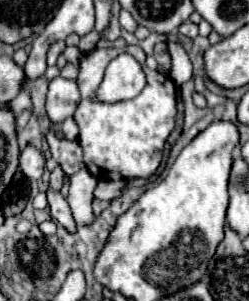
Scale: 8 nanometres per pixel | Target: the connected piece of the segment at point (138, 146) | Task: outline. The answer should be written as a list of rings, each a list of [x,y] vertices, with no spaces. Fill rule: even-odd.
[[[127,45],[123,49],[95,47],[93,51],[81,55],[77,85],[81,91],[81,103],[79,103],[73,119],[79,125],[77,141],[83,149],[83,163],[89,169],[89,173],[103,181],[151,177],[161,163],[165,141],[175,127],[175,115],[177,115],[175,83],[169,79],[169,75],[151,71],[149,67],[145,67],[145,53],[137,45]],[[119,53],[131,53],[141,63],[141,67],[147,75],[147,85],[131,101],[121,101],[121,103],[113,103],[113,105],[95,103],[93,93],[103,81],[105,67]]]

